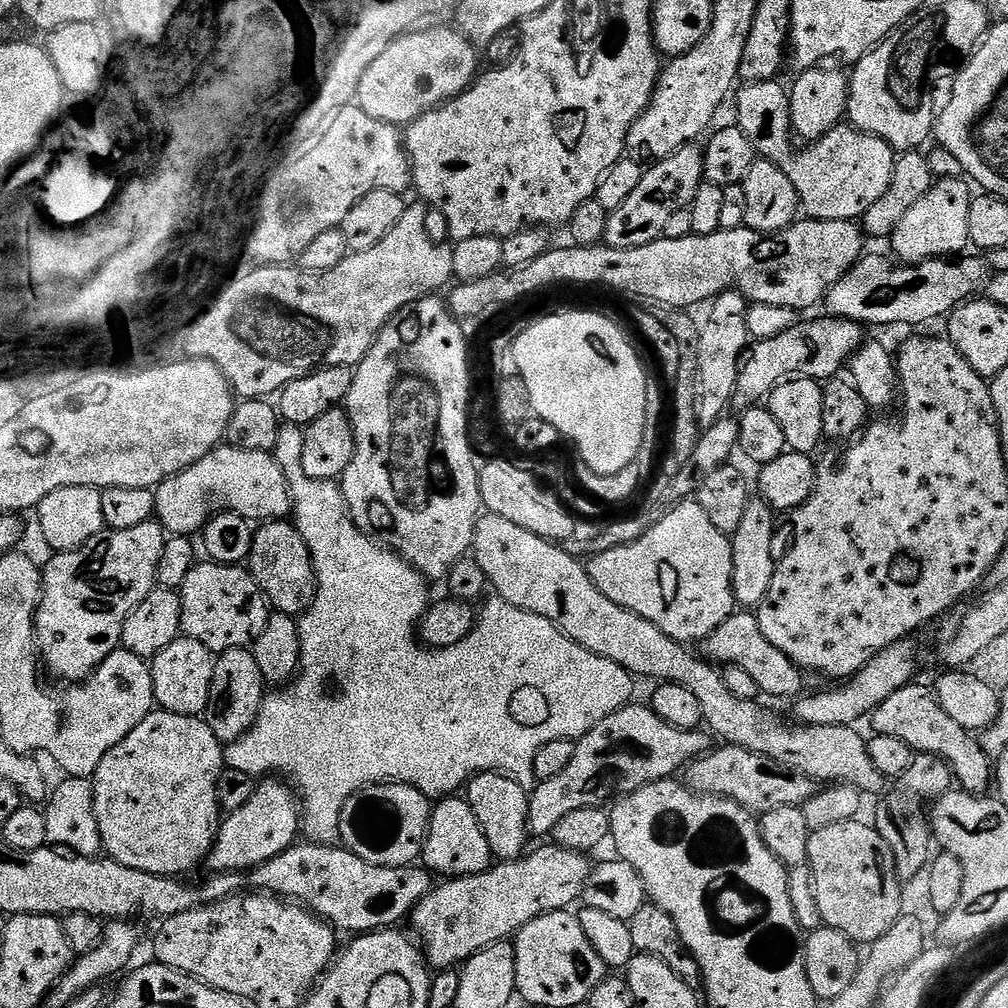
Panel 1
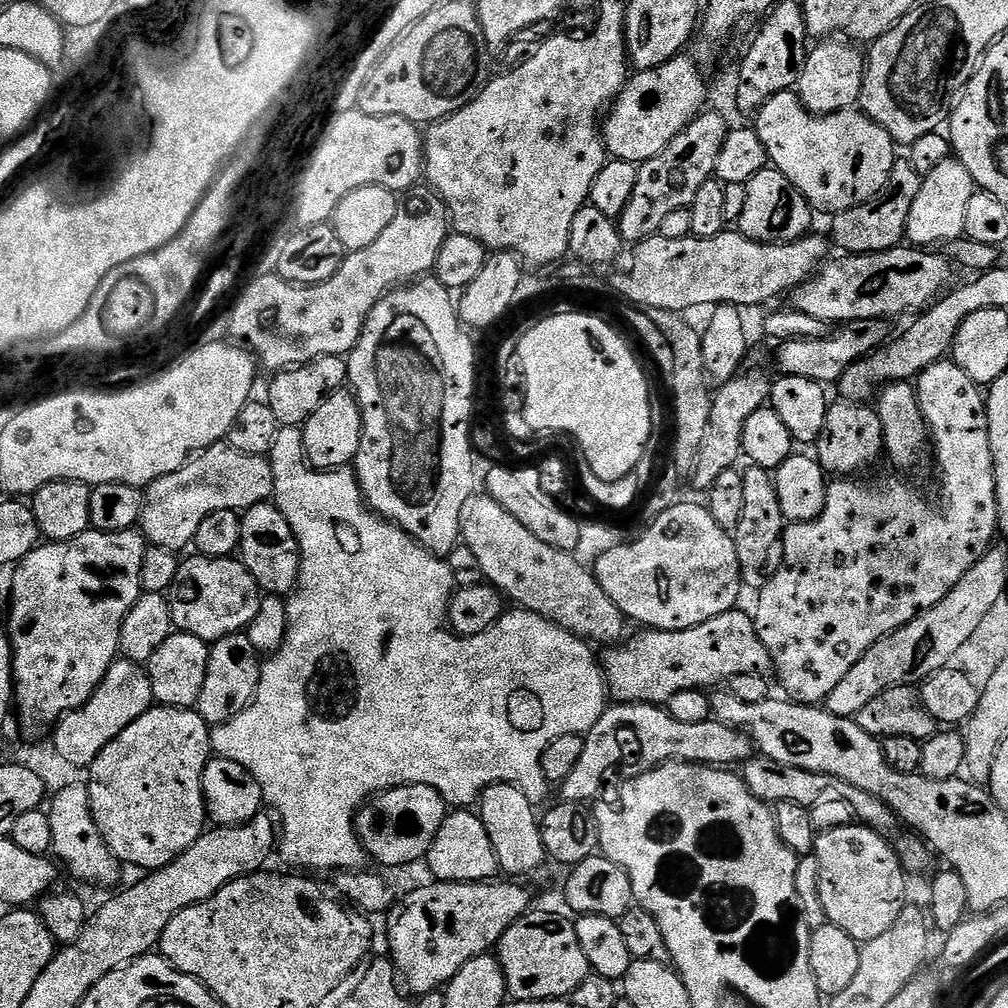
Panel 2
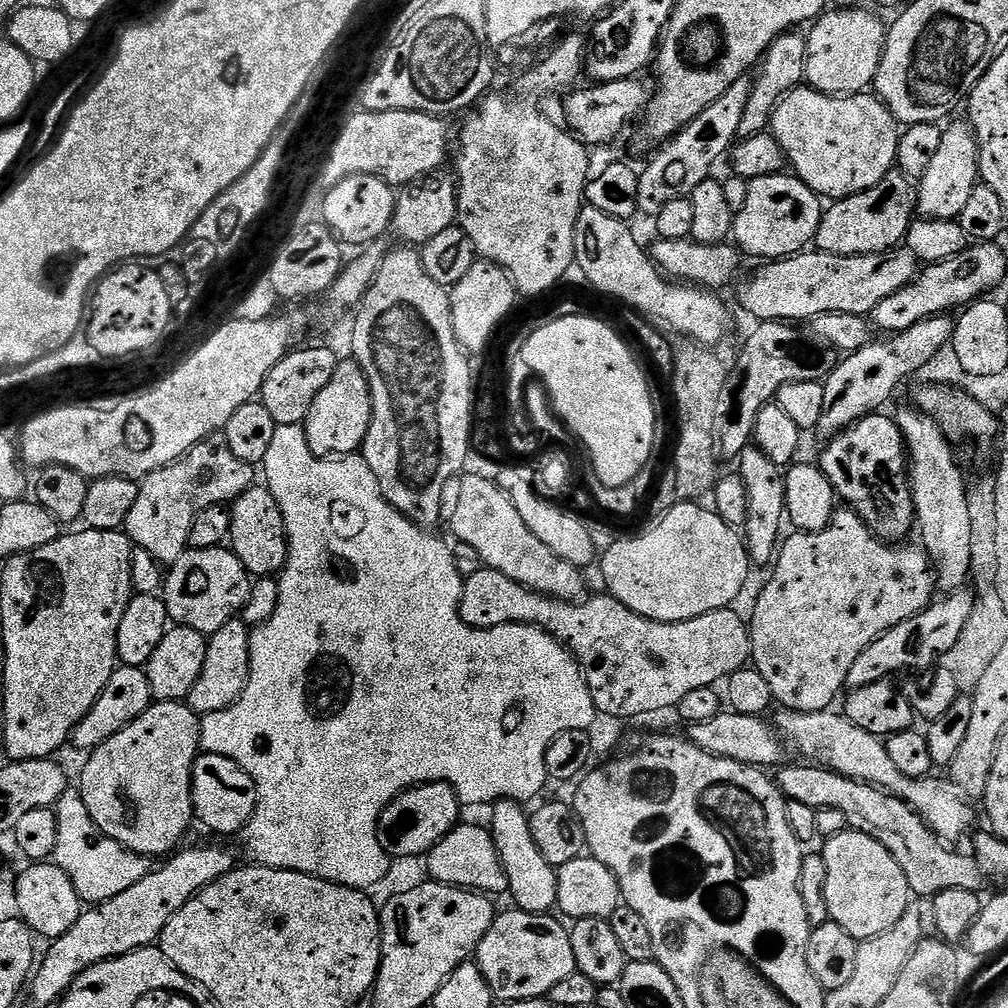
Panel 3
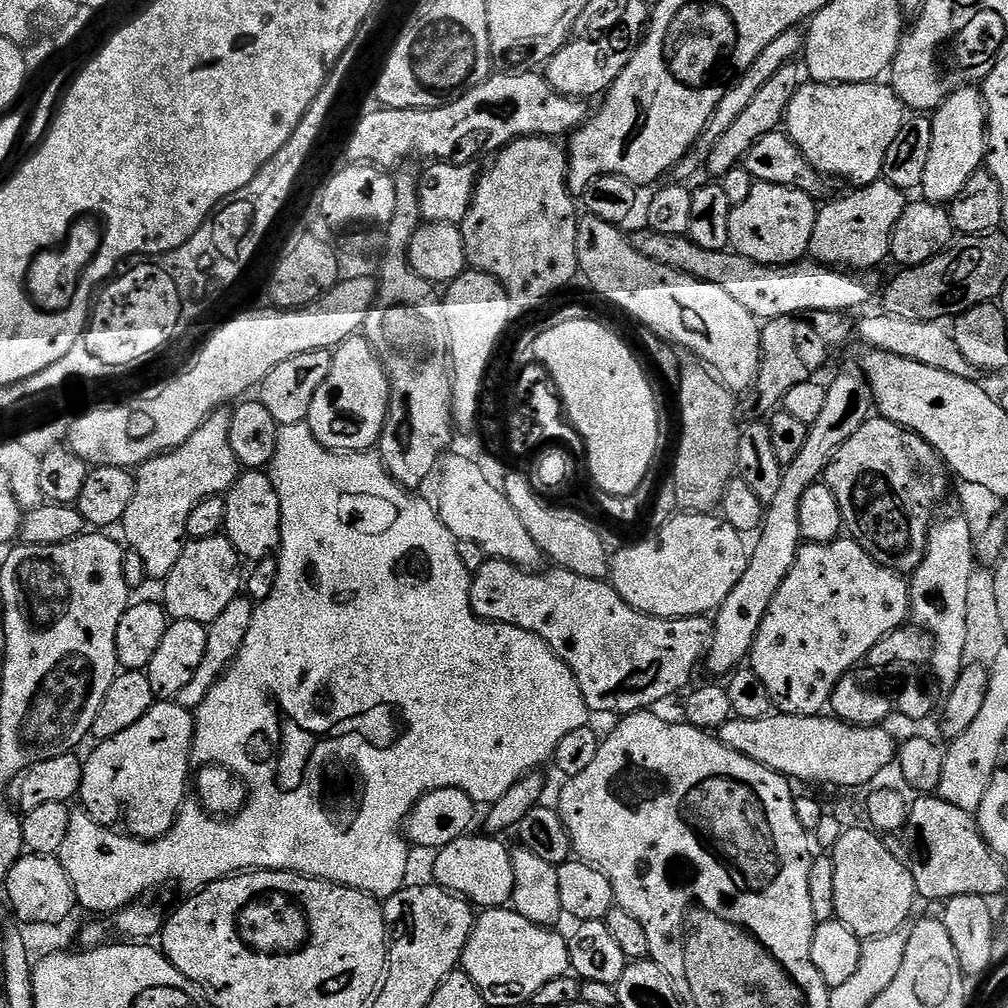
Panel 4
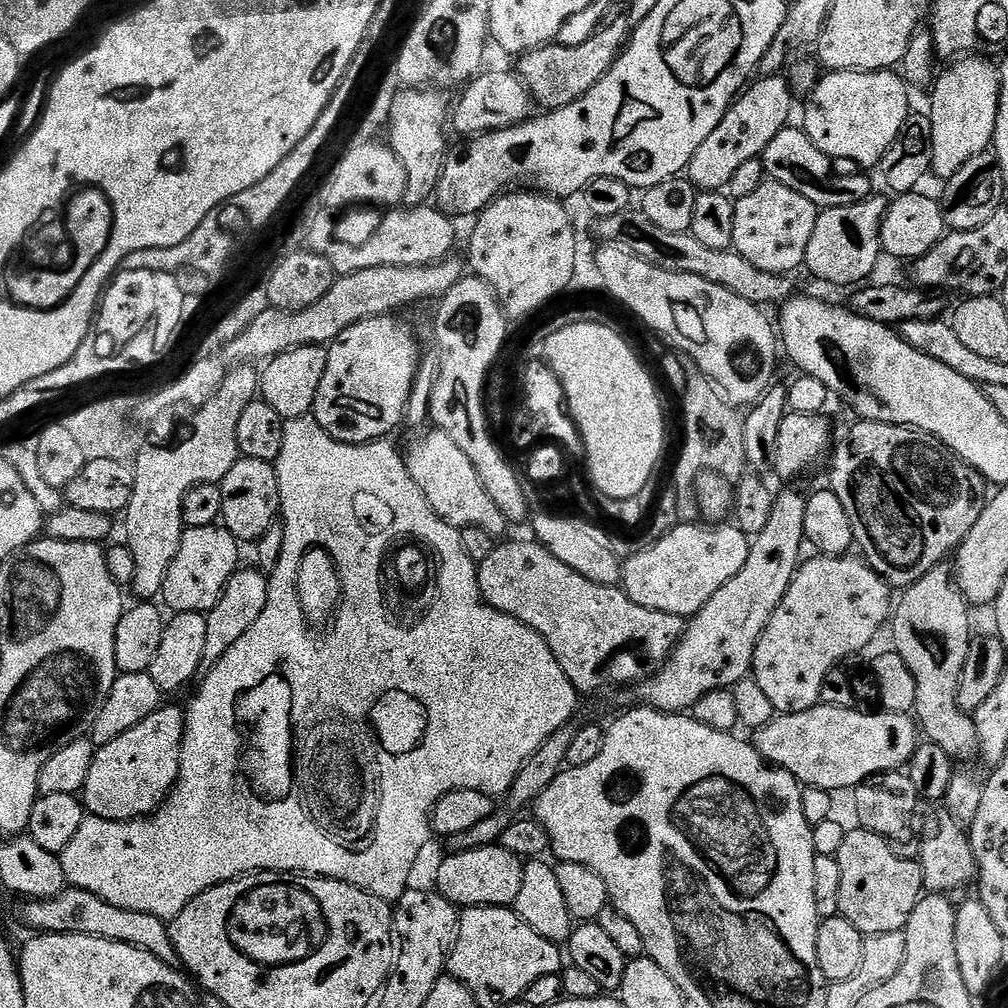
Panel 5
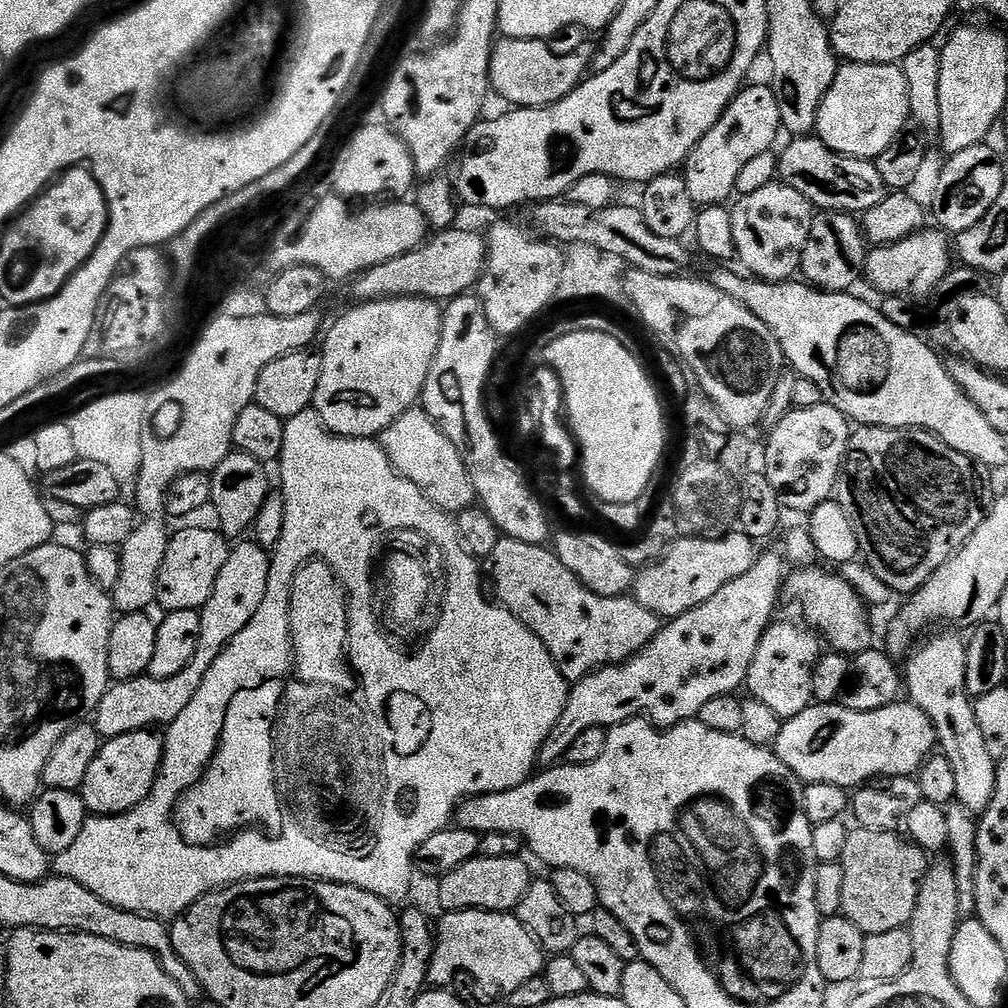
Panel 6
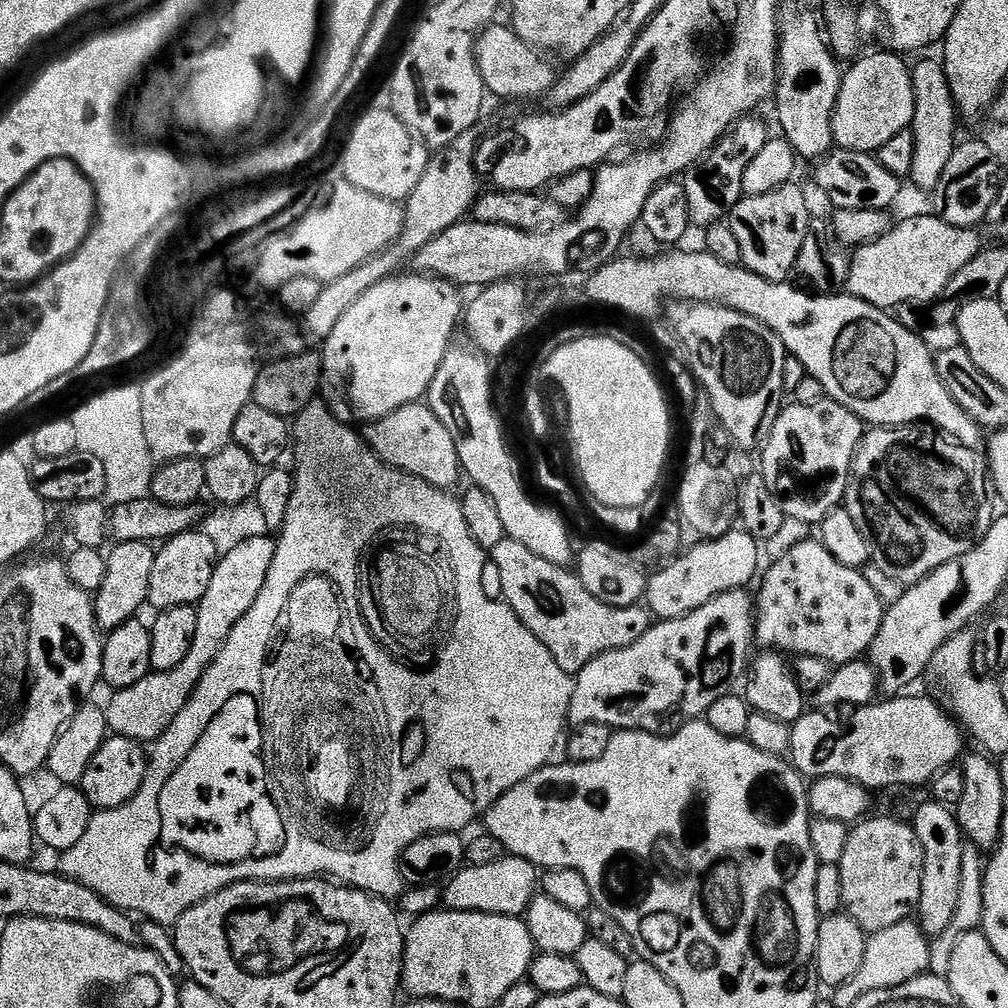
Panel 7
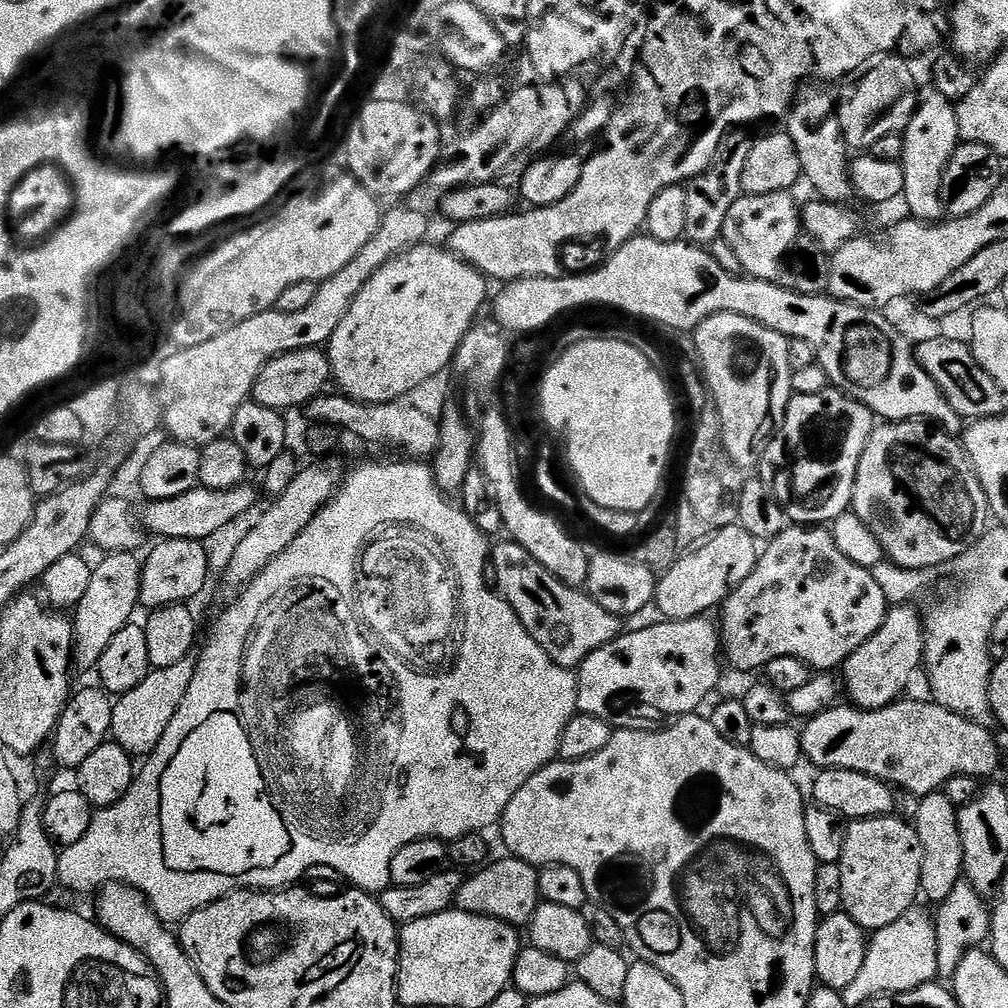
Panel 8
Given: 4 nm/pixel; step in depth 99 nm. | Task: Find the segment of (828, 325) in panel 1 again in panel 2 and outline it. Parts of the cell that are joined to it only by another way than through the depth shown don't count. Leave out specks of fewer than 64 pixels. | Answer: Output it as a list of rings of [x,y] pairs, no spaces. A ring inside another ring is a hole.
[[[866,318],[865,320],[850,320],[839,325],[837,332],[829,331],[823,336],[802,338],[801,340],[785,340],[776,352],[776,368],[780,376],[797,376],[810,378],[818,383],[831,386],[842,378],[844,371],[851,364],[875,352],[877,348],[888,343],[887,319]]]

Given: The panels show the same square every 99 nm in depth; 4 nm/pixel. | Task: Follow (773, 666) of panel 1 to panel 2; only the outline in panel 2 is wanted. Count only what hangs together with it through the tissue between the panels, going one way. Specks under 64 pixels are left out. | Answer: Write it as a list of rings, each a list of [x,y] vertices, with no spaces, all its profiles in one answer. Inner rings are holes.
[[[733,610],[726,614],[718,614],[718,618],[710,618],[710,622],[702,622],[698,626],[690,626],[690,630],[667,632],[666,630],[640,630],[637,636],[629,635],[623,642],[609,647],[602,656],[604,678],[608,682],[608,694],[613,701],[621,704],[658,704],[667,705],[674,694],[682,690],[699,688],[712,690],[732,680],[738,674],[758,674],[768,676],[772,672],[772,659],[762,646],[762,638],[758,638],[756,621],[741,610]]]

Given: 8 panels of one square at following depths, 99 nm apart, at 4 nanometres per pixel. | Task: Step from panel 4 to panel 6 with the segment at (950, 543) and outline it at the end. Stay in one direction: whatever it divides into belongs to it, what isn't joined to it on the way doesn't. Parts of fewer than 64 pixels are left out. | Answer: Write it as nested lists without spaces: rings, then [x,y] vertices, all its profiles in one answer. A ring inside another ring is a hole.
[[[944,630],[941,636],[929,635],[923,641],[925,644],[921,643],[907,657],[908,669],[903,669],[902,680],[906,685],[907,699],[930,718],[939,751],[954,770],[955,803],[967,812],[982,814],[994,798],[998,760],[986,750],[986,738],[982,738],[982,726],[978,726],[976,705],[966,690],[967,643],[952,632],[955,631]]]

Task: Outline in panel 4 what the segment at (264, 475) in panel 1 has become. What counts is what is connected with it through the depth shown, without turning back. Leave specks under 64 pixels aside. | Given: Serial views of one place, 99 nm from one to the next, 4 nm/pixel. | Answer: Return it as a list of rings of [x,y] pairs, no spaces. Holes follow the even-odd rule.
[[[227,407],[211,412],[182,446],[150,458],[135,469],[134,498],[130,498],[122,521],[123,539],[126,544],[128,539],[127,547],[131,551],[142,554],[146,574],[153,581],[163,581],[170,570],[174,570],[174,562],[182,558],[190,510],[206,498],[224,496],[242,471],[238,458],[234,458],[234,449],[230,447],[231,421],[232,414]]]

